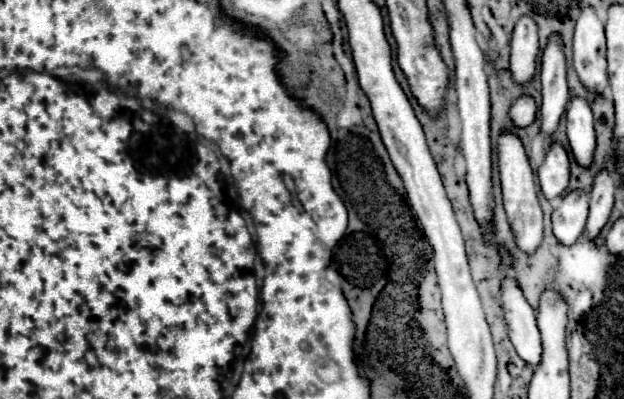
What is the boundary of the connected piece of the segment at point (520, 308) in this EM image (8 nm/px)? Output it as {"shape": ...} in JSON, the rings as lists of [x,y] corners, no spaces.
{"shape":[[[504,278],[502,282],[502,304],[508,336],[518,356],[526,364],[538,366],[542,360],[542,338],[536,324],[536,310],[524,300],[524,294],[512,278]]]}

